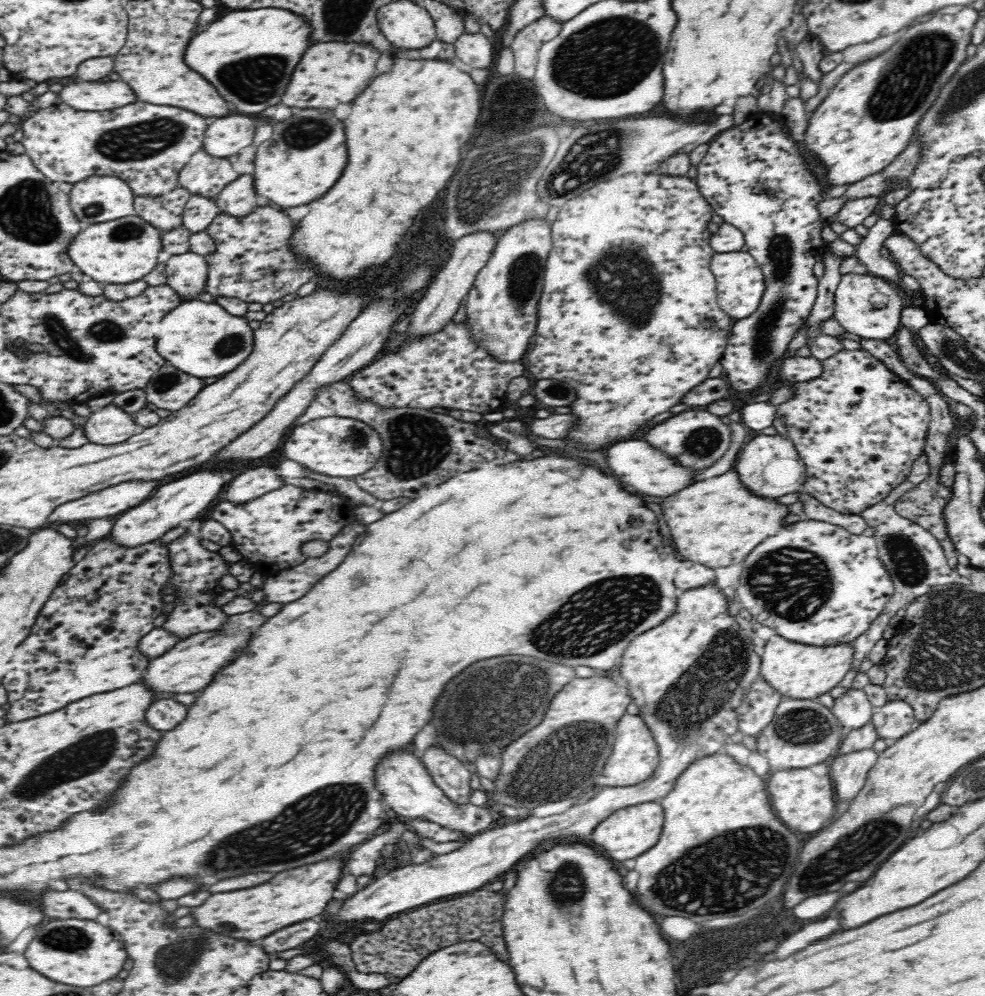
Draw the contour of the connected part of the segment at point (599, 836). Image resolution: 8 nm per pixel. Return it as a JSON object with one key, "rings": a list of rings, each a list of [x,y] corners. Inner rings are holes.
{"rings":[[[655,801],[628,806],[628,808],[613,812],[609,817],[606,817],[594,828],[589,840],[592,838],[594,848],[604,852],[608,858],[620,860],[620,862],[634,860],[658,842],[664,819],[664,807]]]}

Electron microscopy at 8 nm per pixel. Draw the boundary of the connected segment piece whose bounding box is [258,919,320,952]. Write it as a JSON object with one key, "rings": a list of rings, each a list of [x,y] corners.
{"rings":[[[312,919],[286,926],[286,928],[274,932],[274,934],[270,934],[268,938],[258,940],[258,942],[268,952],[284,952],[284,950],[296,948],[296,946],[308,942],[310,938],[315,940],[319,936],[318,932],[320,932],[320,920]]]}

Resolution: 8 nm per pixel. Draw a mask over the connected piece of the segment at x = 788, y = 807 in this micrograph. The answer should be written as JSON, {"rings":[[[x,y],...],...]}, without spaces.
{"rings":[[[809,767],[774,770],[770,774],[772,776],[766,782],[770,804],[788,828],[800,832],[818,832],[828,826],[828,820],[832,820],[836,814],[836,794],[832,788],[833,782],[828,776],[816,776]]]}

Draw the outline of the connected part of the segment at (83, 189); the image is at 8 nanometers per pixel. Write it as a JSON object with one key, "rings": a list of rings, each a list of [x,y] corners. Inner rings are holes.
{"rings":[[[92,175],[73,184],[69,194],[69,206],[79,218],[82,228],[88,224],[110,222],[117,218],[136,216],[135,195],[124,179],[108,175]]]}

